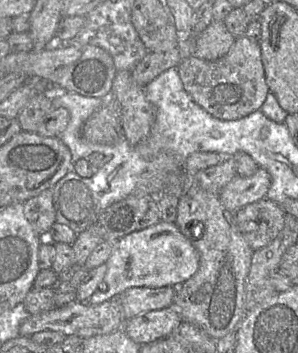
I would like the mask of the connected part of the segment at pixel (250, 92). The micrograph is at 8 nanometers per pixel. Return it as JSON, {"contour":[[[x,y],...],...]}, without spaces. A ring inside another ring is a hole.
{"contour":[[[245,35],[236,38],[228,53],[220,59],[202,60],[190,56],[182,59],[176,68],[193,101],[220,120],[237,120],[261,109],[269,92],[260,44]]]}

